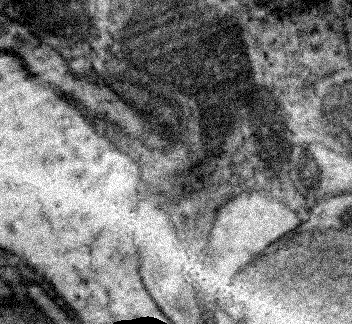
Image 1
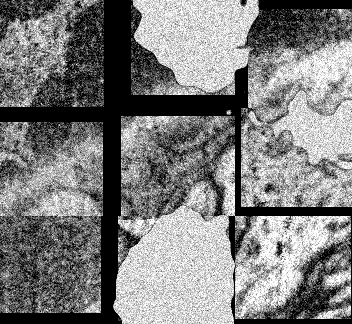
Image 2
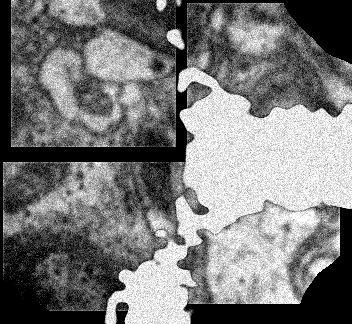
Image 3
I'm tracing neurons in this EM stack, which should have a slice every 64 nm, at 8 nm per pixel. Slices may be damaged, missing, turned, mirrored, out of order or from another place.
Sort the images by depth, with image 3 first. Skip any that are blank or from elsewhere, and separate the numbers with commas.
3, 2, 1

